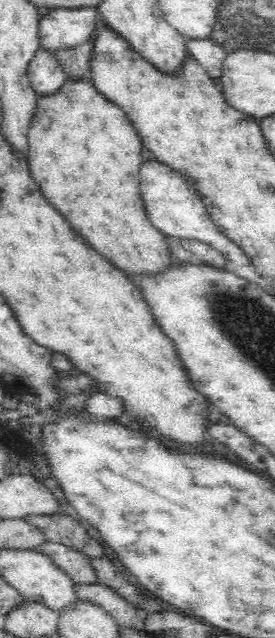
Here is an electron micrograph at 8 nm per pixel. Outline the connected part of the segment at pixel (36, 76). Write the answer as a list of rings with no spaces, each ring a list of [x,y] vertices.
[[[39,49],[30,60],[27,75],[37,95],[56,92],[67,79],[64,69],[50,50]]]

